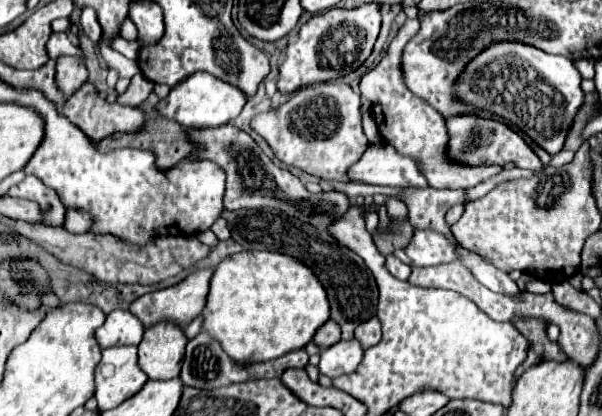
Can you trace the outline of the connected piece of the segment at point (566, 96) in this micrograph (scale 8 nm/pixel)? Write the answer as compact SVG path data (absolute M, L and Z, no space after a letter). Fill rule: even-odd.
M499 42L485 48L469 62L455 90L463 102L479 110L489 110L519 126L551 156L563 150L573 118L583 106L585 96L581 90L581 74L571 60L517 42Z

